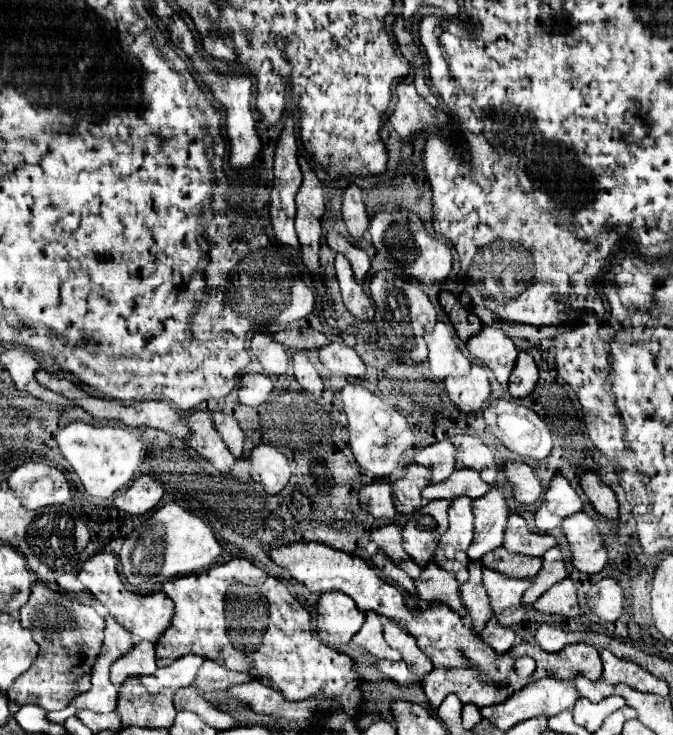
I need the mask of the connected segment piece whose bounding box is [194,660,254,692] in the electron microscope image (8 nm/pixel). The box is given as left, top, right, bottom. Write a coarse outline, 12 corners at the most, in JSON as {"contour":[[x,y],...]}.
{"contour":[[206,660],[194,686],[202,692],[252,682],[252,674]]}

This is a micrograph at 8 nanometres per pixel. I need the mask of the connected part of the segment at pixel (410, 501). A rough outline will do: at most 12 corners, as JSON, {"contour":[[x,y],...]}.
{"contour":[[420,464],[392,484],[398,514],[420,510],[432,472]]}

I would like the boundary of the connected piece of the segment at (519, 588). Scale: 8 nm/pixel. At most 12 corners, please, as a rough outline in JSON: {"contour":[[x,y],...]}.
{"contour":[[484,568],[492,612],[502,626],[524,622],[532,578]]}

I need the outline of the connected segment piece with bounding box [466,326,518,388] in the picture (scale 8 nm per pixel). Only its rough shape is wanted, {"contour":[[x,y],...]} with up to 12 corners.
{"contour":[[482,326],[466,342],[506,388],[518,354],[500,328]]}

